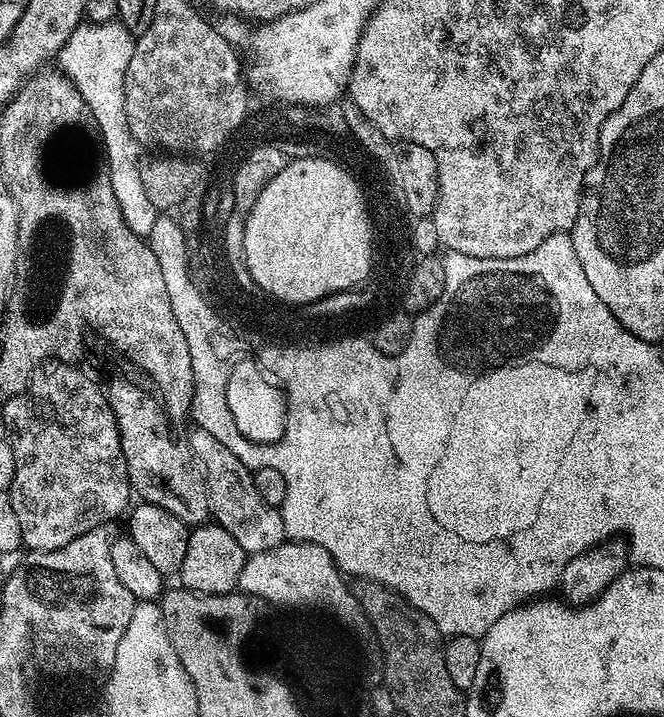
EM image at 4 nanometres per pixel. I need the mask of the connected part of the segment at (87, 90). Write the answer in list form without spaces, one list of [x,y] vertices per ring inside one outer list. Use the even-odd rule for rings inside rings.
[[[81,22],[58,55],[59,71],[71,80],[96,120],[107,164],[132,164],[132,152],[141,153],[141,145],[132,148],[136,139],[126,122],[124,105],[126,66],[130,66],[135,45],[136,40],[124,24]]]

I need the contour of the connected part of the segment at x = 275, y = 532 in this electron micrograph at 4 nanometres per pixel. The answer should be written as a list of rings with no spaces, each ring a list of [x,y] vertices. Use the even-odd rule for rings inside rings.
[[[196,426],[187,435],[193,450],[193,456],[204,473],[209,492],[211,519],[215,523],[222,525],[237,540],[238,546],[242,546],[242,550],[246,554],[261,552],[262,550],[274,550],[274,546],[285,543],[286,537],[280,510],[279,508],[270,507],[266,502],[262,502],[262,498],[258,495],[258,490],[254,486],[253,469],[246,467],[238,458],[234,458],[234,454],[230,454],[228,444],[225,441],[220,441],[218,438],[220,436],[216,432],[207,432]]]

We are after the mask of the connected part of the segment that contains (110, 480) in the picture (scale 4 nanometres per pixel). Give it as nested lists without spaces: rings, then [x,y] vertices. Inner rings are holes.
[[[68,369],[55,371],[54,374],[45,375],[35,383],[30,383],[28,390],[18,395],[7,397],[3,401],[2,415],[6,418],[8,432],[11,438],[12,449],[15,456],[15,474],[14,482],[9,488],[9,496],[13,503],[13,509],[17,512],[17,519],[23,530],[23,542],[29,551],[49,552],[50,550],[61,549],[67,543],[72,542],[74,538],[81,537],[87,530],[92,530],[96,526],[113,523],[129,509],[130,498],[132,499],[132,489],[127,470],[127,461],[125,460],[123,448],[121,446],[121,432],[116,424],[114,410],[104,401],[99,400],[99,392],[93,387],[89,380],[84,376],[76,375]]]

